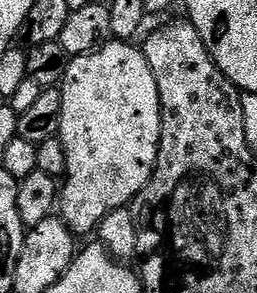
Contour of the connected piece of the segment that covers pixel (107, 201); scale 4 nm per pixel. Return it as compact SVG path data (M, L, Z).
M110 41L90 55L72 56L65 80L59 84L63 97L59 138L67 153L67 169L59 191L59 215L77 237L88 231L96 232L107 213L129 207L157 168L161 144L159 89L155 85L155 73L151 73L151 65L145 60L144 50L133 45L129 41Z

